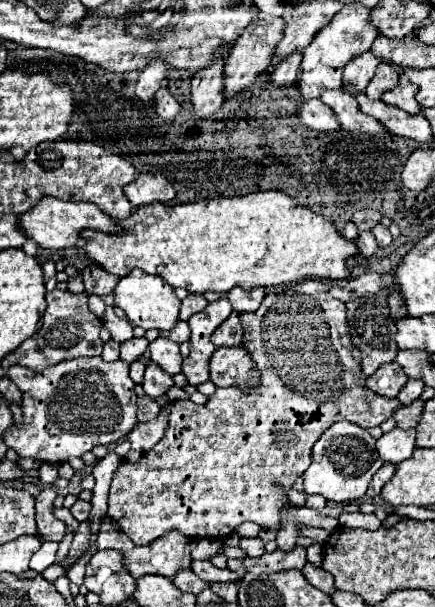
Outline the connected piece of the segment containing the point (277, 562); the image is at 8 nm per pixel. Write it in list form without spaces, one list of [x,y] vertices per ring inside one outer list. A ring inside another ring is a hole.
[[[294,547],[292,551],[272,551],[264,553],[262,557],[244,557],[242,565],[248,573],[276,573],[276,571],[286,571],[286,569],[302,569],[306,563],[306,549],[304,547]]]

